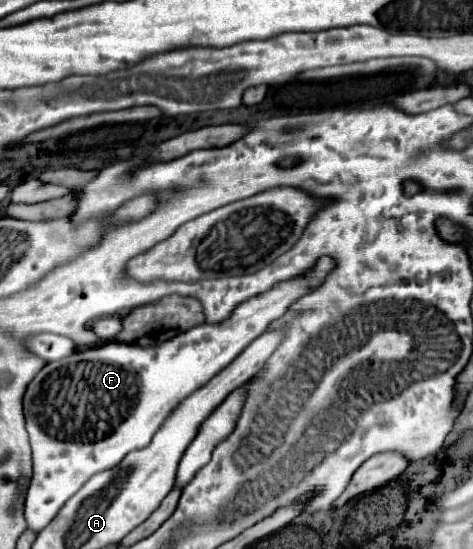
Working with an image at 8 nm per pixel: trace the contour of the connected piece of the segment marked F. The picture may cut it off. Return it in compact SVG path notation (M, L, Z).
M321 257L299 279L277 283L277 287L237 305L229 319L213 325L201 323L153 347L111 341L47 363L23 397L33 449L33 477L25 497L27 527L39 533L95 473L115 467L129 451L147 447L181 399L225 369L299 297L317 289L329 271L333 271L333 261Z

